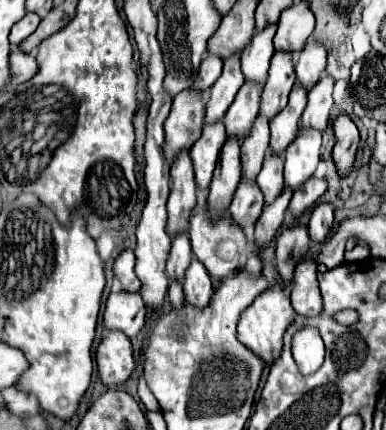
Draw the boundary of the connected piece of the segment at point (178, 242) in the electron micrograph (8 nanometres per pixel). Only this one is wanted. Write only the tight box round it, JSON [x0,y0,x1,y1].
[166,235,192,283]

